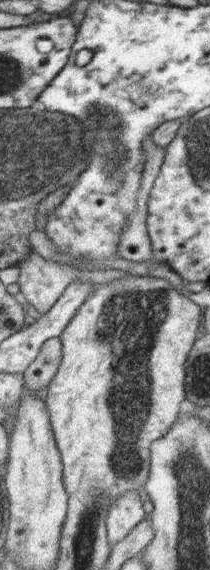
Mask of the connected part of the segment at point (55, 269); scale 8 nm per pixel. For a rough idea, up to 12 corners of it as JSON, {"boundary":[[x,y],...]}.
{"boundary":[[32,250],[16,265],[17,284],[48,312],[73,283],[108,284],[126,270],[80,270]]}

